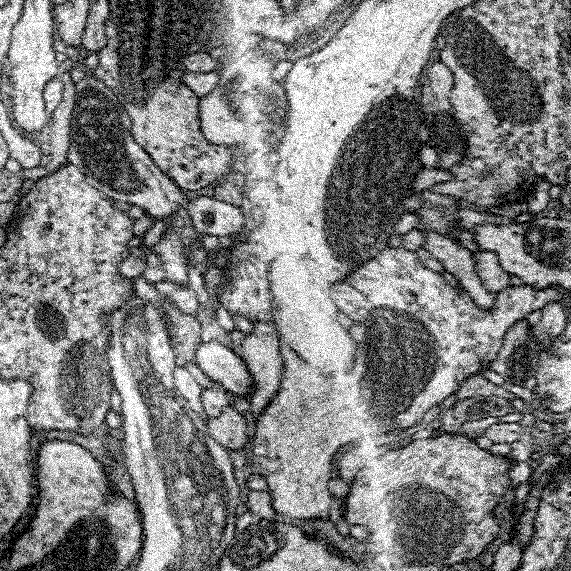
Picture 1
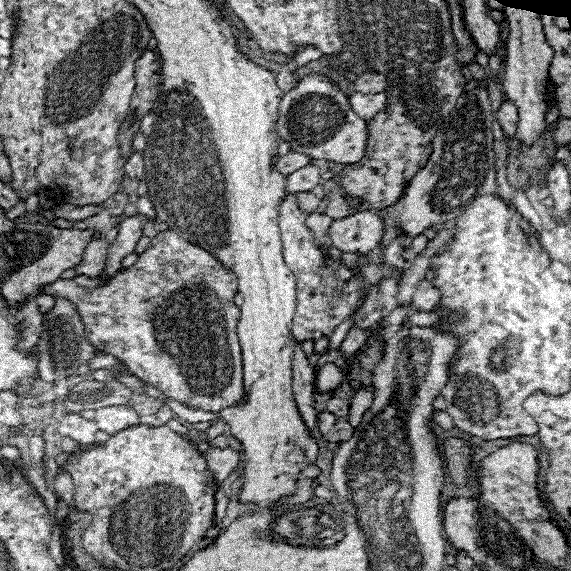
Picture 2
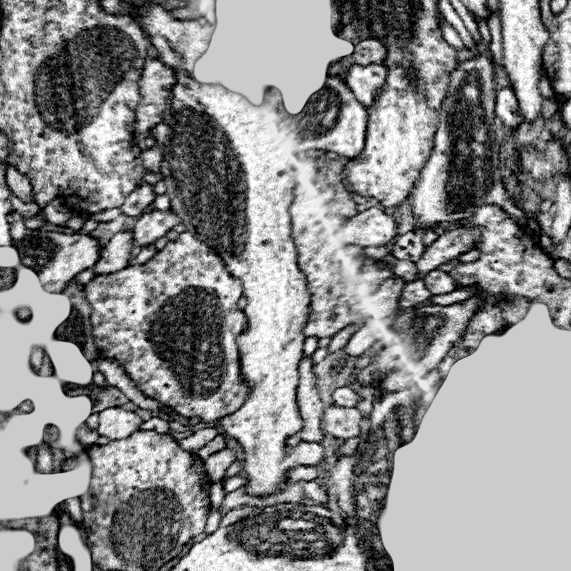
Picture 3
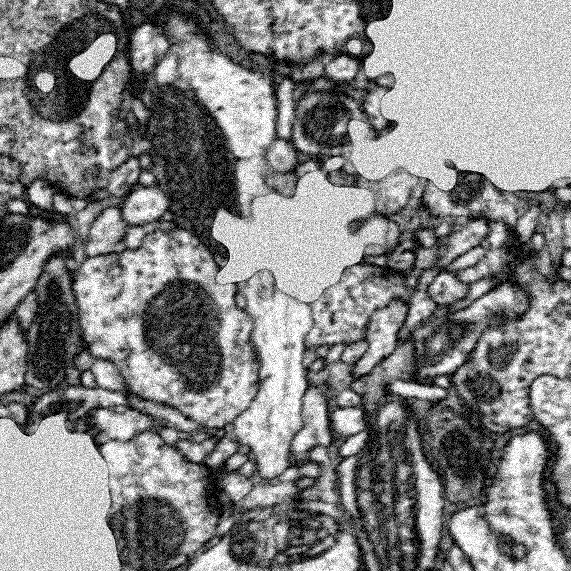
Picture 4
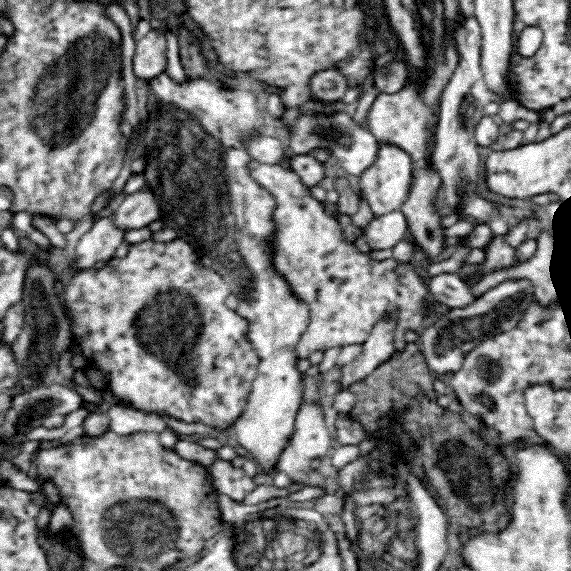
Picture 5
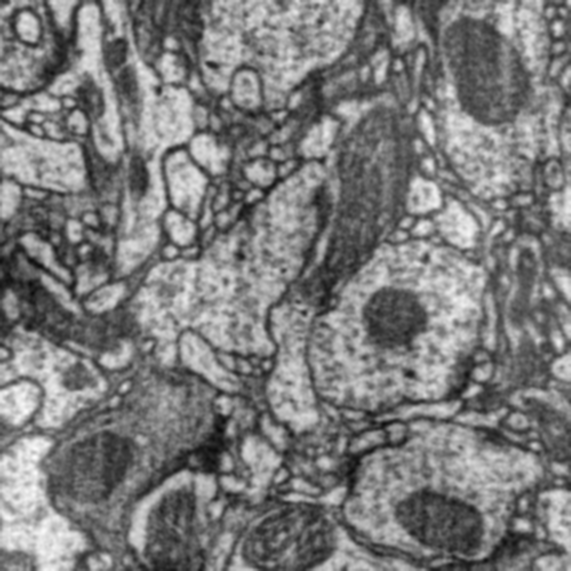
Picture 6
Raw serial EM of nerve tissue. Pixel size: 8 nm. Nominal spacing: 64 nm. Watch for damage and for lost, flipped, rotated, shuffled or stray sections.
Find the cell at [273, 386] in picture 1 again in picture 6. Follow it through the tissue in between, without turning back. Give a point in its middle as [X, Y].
[262, 464]

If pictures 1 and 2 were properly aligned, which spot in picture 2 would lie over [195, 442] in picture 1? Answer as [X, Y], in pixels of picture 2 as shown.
[368, 438]

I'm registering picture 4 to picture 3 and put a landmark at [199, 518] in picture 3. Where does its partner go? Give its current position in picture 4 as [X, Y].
[209, 527]

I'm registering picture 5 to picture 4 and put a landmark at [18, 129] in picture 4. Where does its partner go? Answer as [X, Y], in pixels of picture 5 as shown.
[14, 152]

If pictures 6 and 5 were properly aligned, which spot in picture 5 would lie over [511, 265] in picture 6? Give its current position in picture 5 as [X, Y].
[50, 282]

